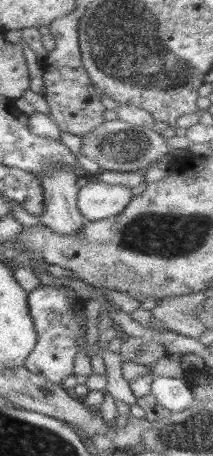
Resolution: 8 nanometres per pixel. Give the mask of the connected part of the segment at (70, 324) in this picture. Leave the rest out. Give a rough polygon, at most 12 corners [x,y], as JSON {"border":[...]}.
{"border":[[38,285],[27,303],[38,340],[24,367],[62,385],[85,334],[71,292]]}

